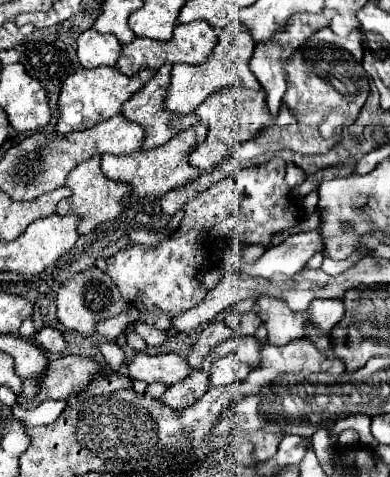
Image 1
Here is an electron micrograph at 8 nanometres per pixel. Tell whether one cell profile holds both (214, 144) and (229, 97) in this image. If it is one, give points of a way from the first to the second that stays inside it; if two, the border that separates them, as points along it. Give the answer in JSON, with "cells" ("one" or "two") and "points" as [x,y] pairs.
{"cells":"one","points":[[213,143],[227,114]]}

